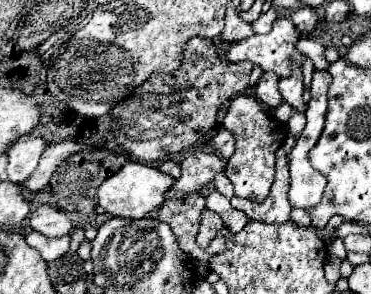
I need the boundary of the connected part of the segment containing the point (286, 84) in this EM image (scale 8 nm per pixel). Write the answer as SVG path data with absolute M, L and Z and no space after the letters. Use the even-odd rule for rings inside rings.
M296 64L292 66L292 76L280 80L280 94L284 96L284 100L286 100L292 108L298 108L300 112L304 112L304 110L308 108L308 104L306 104L304 98L302 98L302 94L304 94L302 72L300 72L300 68L298 68Z

